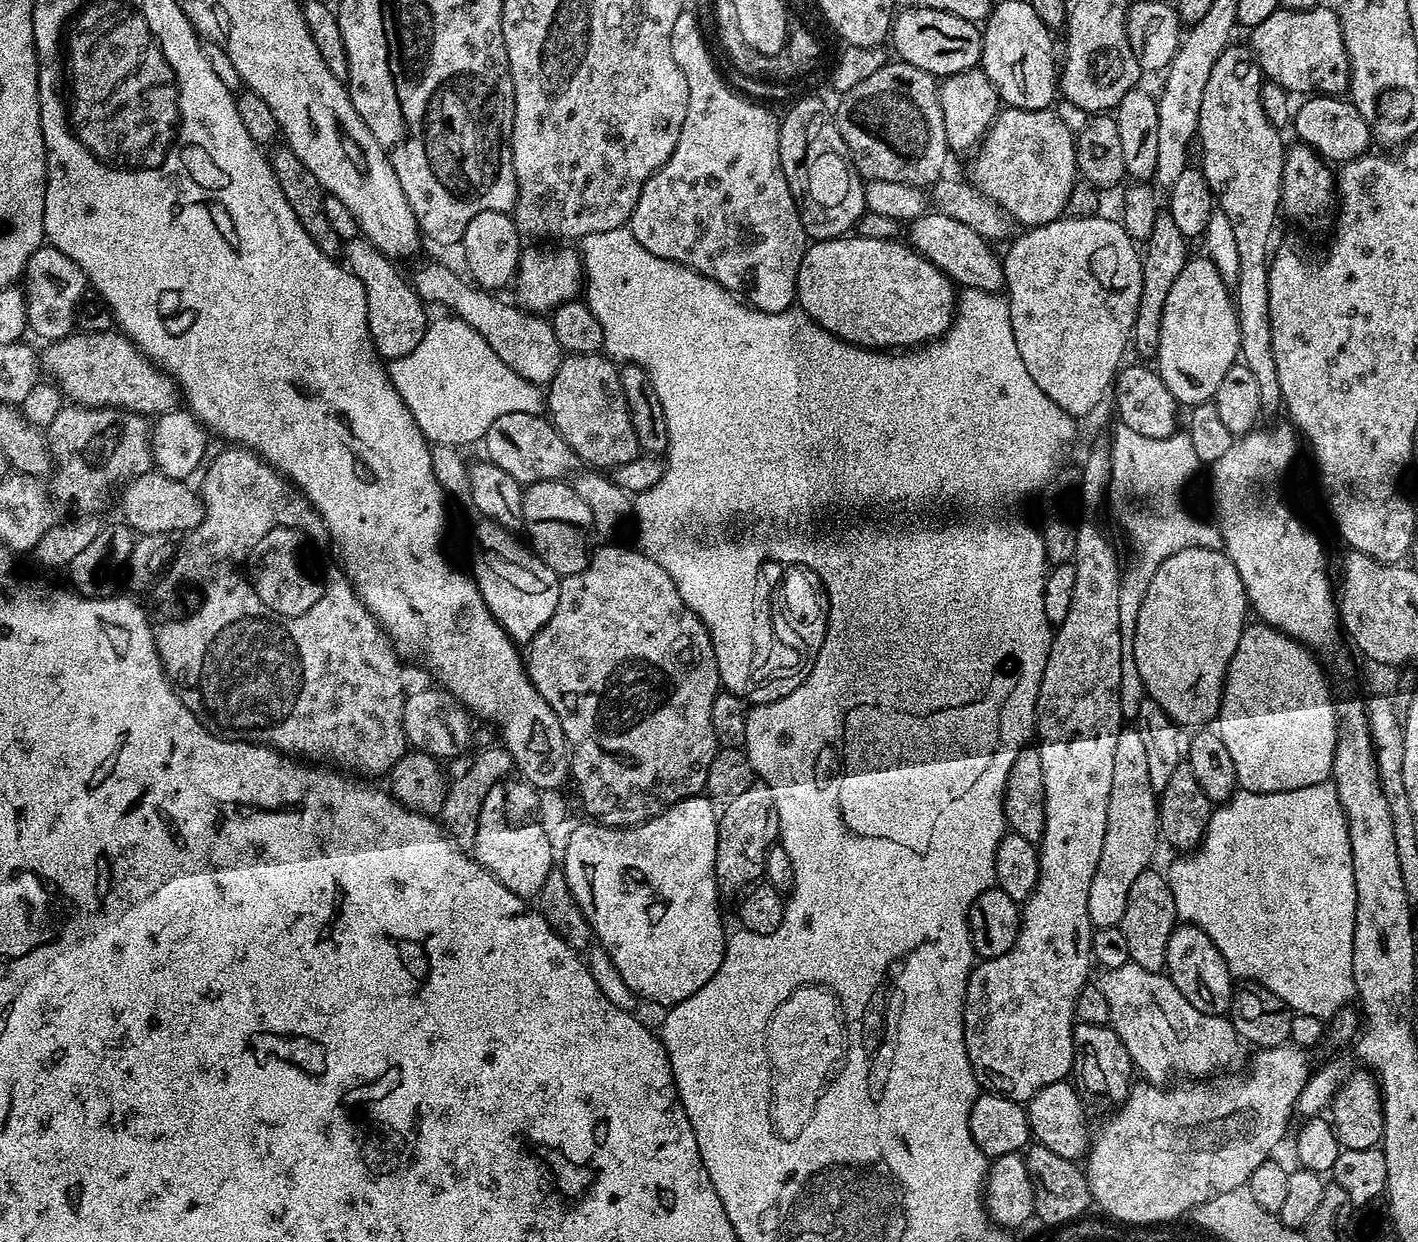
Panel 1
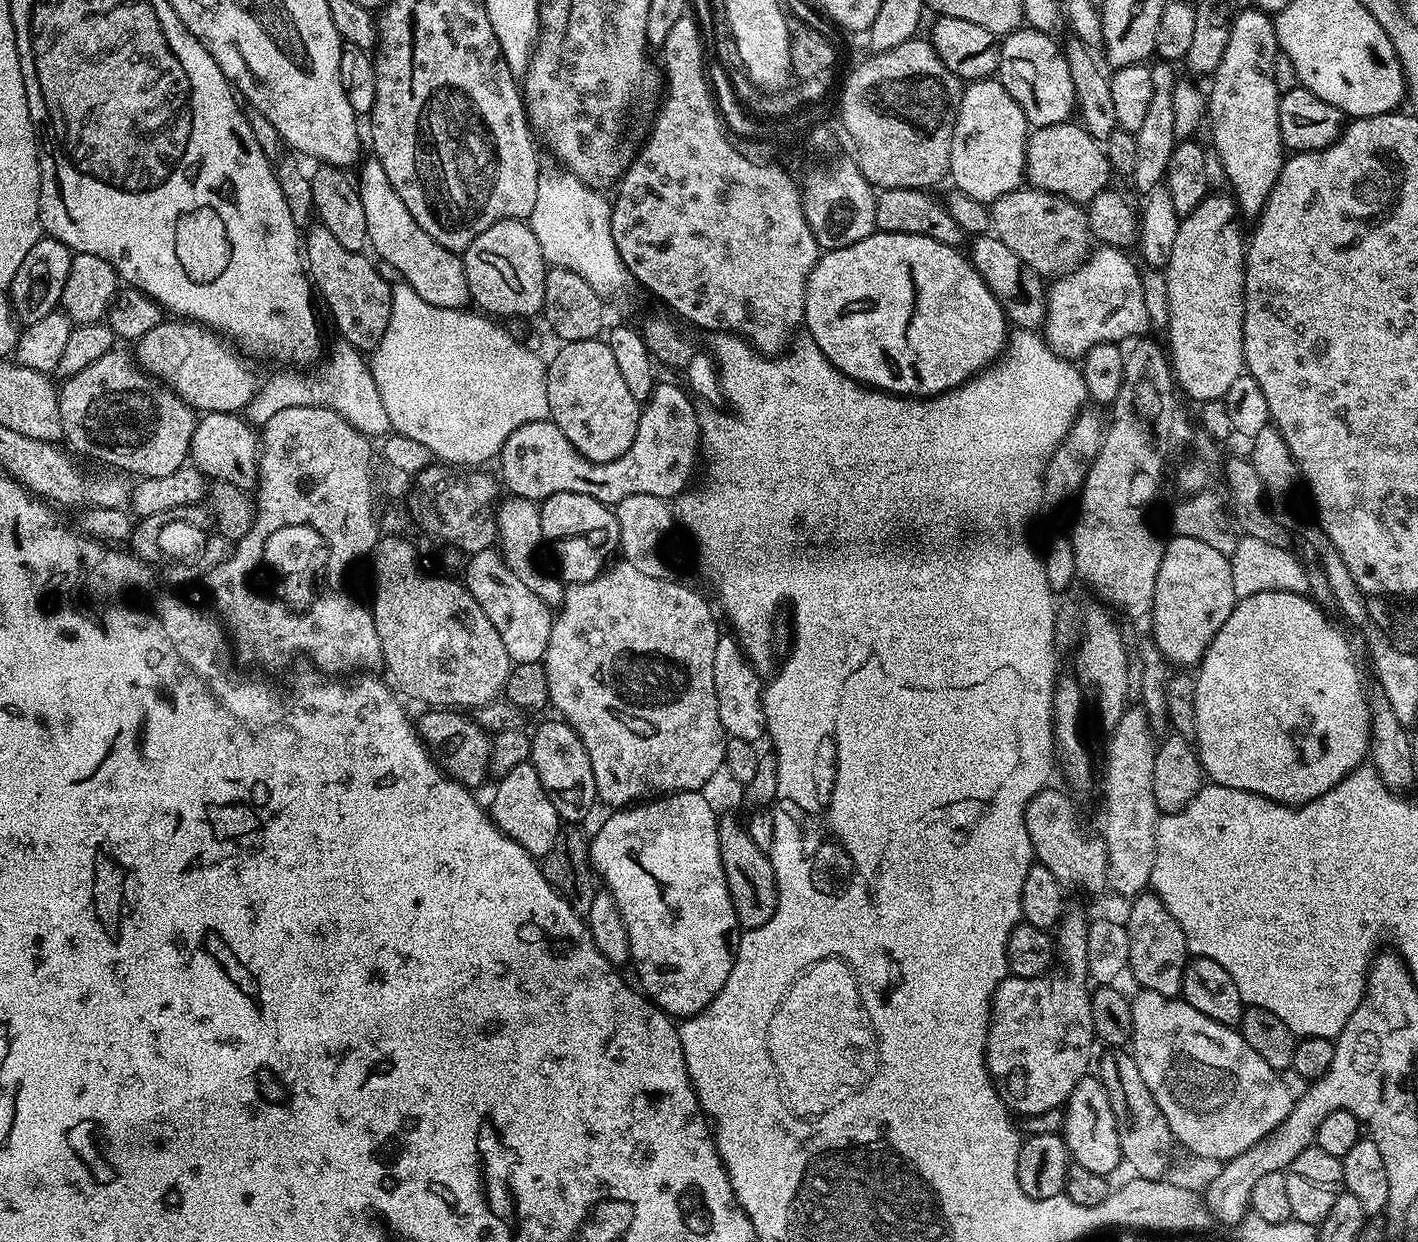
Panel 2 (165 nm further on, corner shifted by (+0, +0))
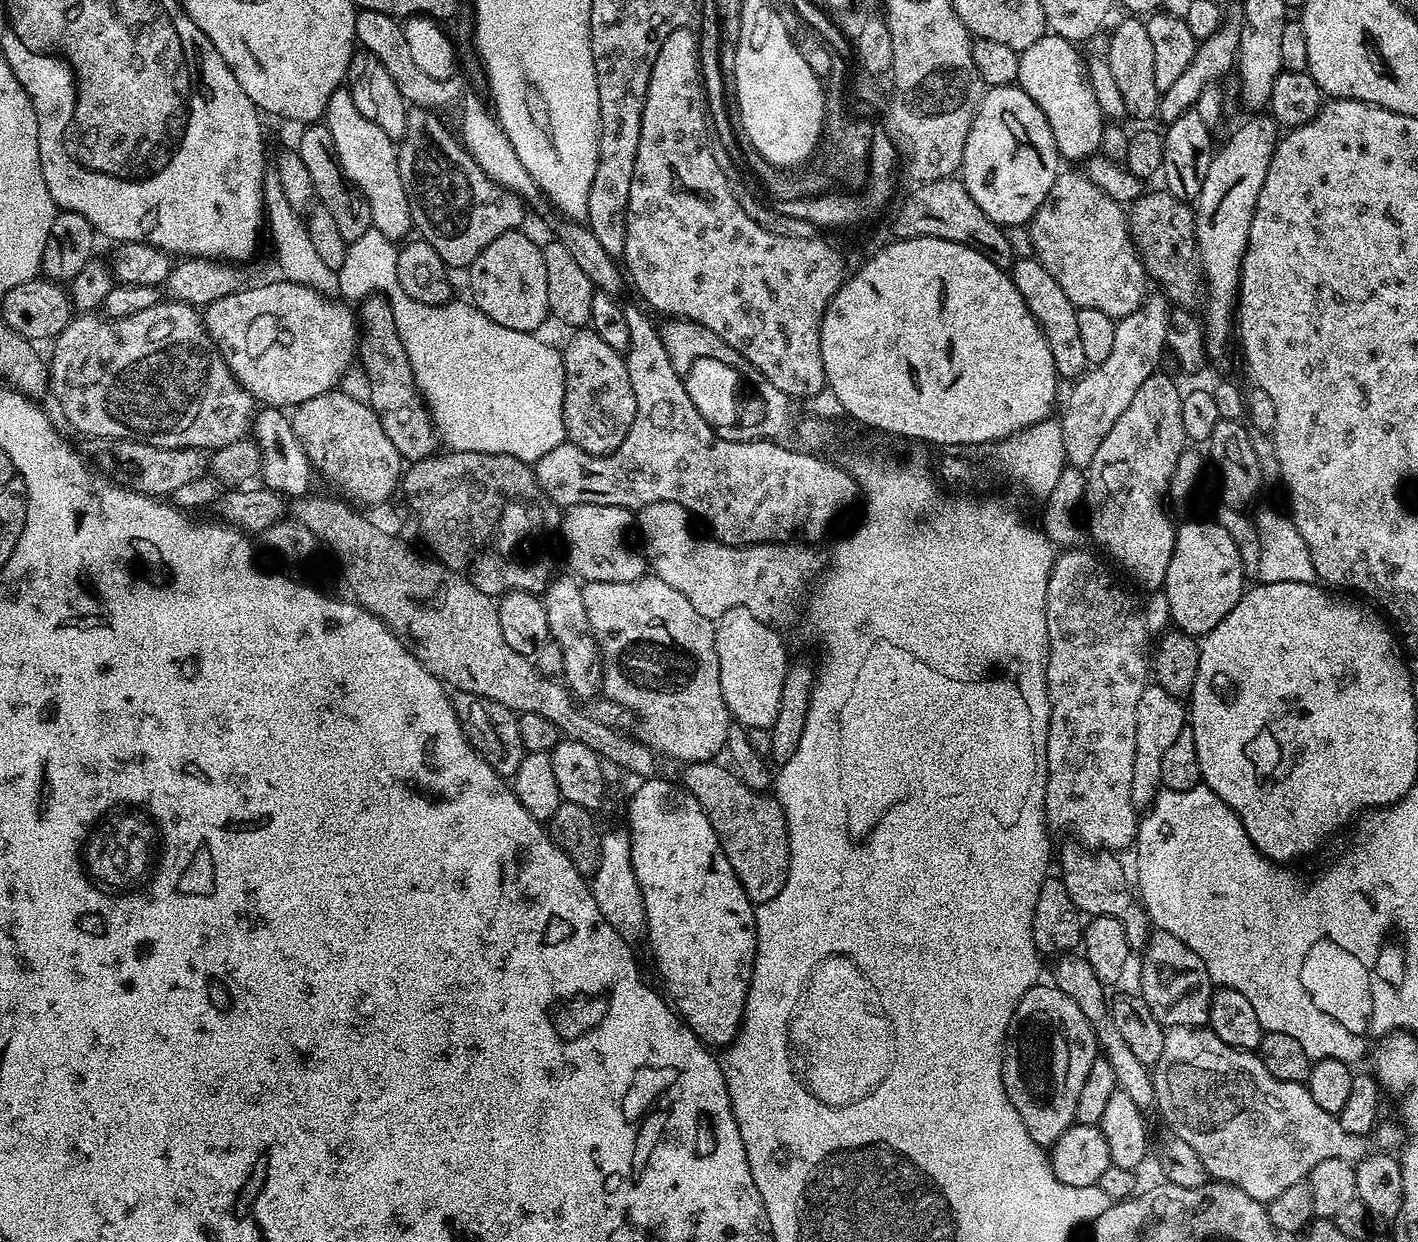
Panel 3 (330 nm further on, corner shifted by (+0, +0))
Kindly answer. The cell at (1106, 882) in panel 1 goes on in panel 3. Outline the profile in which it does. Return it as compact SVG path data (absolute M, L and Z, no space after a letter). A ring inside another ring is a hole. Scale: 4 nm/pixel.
M1155 682L1149 683L1142 690L1142 698L1138 698L1134 780L1130 782L1132 803L1137 809L1147 809L1157 792L1161 791L1162 758L1166 750L1170 750L1170 742L1174 742L1174 738L1178 738L1180 731L1186 727L1186 708L1180 704L1183 703L1177 697L1159 688Z

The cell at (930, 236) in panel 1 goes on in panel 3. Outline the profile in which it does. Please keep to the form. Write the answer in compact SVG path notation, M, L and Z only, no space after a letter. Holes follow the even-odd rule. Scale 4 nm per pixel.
M1035 258L1017 259L1010 269L1010 275L1012 281L1016 283L1018 294L1022 294L1030 314L1034 314L1034 318L1040 324L1040 329L1044 332L1044 337L1048 340L1050 354L1054 354L1057 377L1061 381L1072 382L1084 376L1089 362L1082 350L1082 337L1078 334L1076 305L1070 302L1070 298L1066 298L1062 286L1058 286L1058 282L1050 278L1050 270L1046 270Z

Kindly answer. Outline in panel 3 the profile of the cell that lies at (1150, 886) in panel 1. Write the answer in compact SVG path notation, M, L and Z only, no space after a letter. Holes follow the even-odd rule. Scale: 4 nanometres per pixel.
M1153 931L1142 949L1144 957L1140 960L1139 995L1143 996L1150 1014L1168 1028L1186 1026L1202 1028L1207 1025L1208 1011L1212 1001L1214 985L1202 958L1187 948L1181 940L1169 932Z

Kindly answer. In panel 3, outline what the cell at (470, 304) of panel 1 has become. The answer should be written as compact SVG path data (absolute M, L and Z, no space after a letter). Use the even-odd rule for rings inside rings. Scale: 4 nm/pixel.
M344 86L337 88L330 98L322 122L330 130L330 138L334 138L336 161L340 164L340 169L348 183L364 195L370 206L372 227L388 240L403 241L408 236L407 232L413 231L414 225L410 202L402 186L402 174L398 170L400 158L397 141L391 140L380 127L370 122L370 118L365 118L358 111L358 106L354 106L354 98Z

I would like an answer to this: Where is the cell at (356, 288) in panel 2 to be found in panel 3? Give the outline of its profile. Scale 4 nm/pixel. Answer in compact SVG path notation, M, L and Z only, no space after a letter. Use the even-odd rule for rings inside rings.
M368 294L358 307L358 327L362 333L358 341L358 364L364 367L364 376L368 379L368 396L366 402L378 414L378 422L382 422L382 430L386 430L386 438L394 442L394 450L405 461L427 460L437 451L438 433L433 425L432 416L423 396L416 391L416 379L410 370L410 358L406 358L406 350L396 333L394 312L387 295Z

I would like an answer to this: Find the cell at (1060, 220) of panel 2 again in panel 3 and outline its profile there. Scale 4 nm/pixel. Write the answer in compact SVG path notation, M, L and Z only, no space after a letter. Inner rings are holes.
M1083 171L1057 172L1054 186L1050 186L1050 194L1046 194L1042 206L1038 206L1038 210L1032 215L1030 231L1035 259L1046 270L1050 270L1050 278L1054 278L1058 286L1062 286L1066 298L1070 298L1070 302L1077 308L1102 310L1102 314L1119 321L1134 313L1143 303L1146 297L1146 273L1136 247L1132 244L1132 235L1128 232L1125 209L1112 201L1105 192L1098 190L1098 186L1094 186L1094 182L1090 182Z

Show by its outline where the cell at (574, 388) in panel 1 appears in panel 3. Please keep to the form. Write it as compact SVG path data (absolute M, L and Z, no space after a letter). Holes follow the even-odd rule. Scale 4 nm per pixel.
M576 330L571 333L568 345L562 348L564 357L564 434L574 446L586 450L586 454L608 456L630 434L630 426L634 426L636 413L636 395L634 386L630 386L630 374L626 374L626 366L621 352L614 350L598 334L591 330Z

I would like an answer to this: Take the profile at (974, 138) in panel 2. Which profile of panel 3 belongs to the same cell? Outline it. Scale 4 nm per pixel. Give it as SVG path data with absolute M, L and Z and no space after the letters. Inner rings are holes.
M1003 84L1001 88L989 87L972 120L964 147L962 182L970 198L974 198L974 202L978 202L978 206L982 206L984 213L996 224L1027 225L1038 206L1042 206L1046 194L1050 194L1050 186L1054 186L1054 178L1061 168L1062 157L1054 142L1050 122L1046 122L1046 114L1038 110L1030 94L1012 84Z

